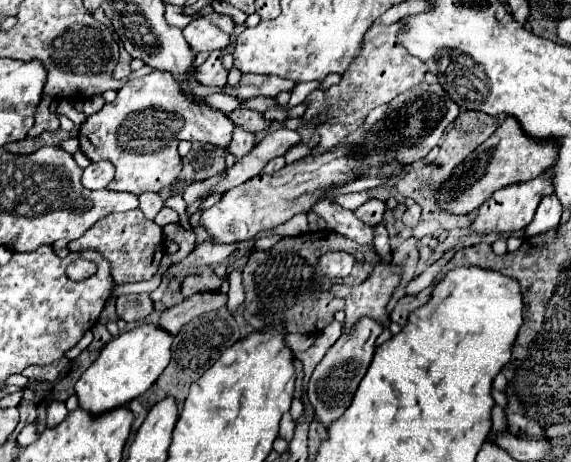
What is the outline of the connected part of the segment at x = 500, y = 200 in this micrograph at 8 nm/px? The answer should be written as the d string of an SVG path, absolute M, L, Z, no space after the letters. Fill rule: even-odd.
M548 170L548 174L538 176L538 178L530 180L530 182L526 182L526 184L514 184L514 186L506 186L506 188L498 190L476 212L476 218L470 224L470 232L476 232L476 234L492 234L492 232L496 232L496 234L512 234L516 230L526 228L534 218L534 210L538 208L540 198L554 192L554 188L550 186L550 178L552 178L552 170Z

